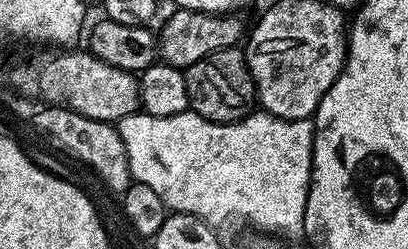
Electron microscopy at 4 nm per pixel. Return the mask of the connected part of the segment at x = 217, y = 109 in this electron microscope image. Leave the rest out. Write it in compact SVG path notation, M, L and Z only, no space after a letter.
M233 46L213 52L197 60L197 64L186 67L185 88L189 92L188 107L210 122L242 122L257 106L247 55Z

